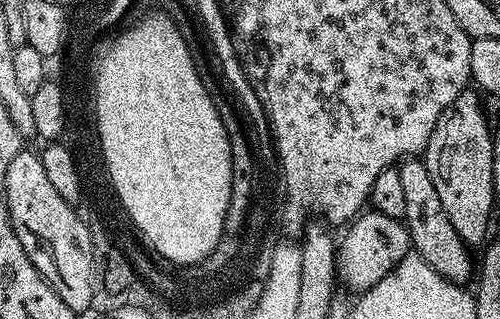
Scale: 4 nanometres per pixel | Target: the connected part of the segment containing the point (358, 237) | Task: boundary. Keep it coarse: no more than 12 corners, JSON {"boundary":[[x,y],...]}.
{"boundary":[[372,208],[337,246],[340,285],[369,290],[411,253],[404,221]]}

